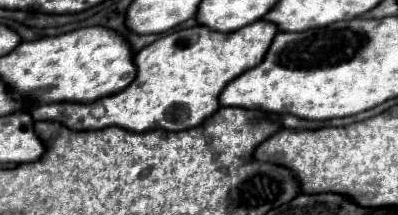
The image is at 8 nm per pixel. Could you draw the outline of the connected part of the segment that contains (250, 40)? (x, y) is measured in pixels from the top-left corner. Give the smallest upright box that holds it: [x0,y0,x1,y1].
[31,19,277,133]

